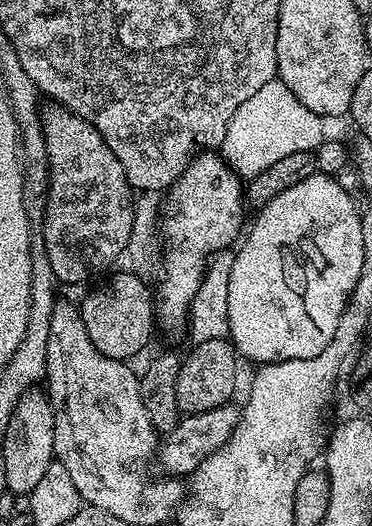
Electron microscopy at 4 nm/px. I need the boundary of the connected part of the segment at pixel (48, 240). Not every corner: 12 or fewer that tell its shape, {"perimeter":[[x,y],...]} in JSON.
{"perimeter":[[44,109],[60,283],[124,257],[136,195],[97,128]]}

